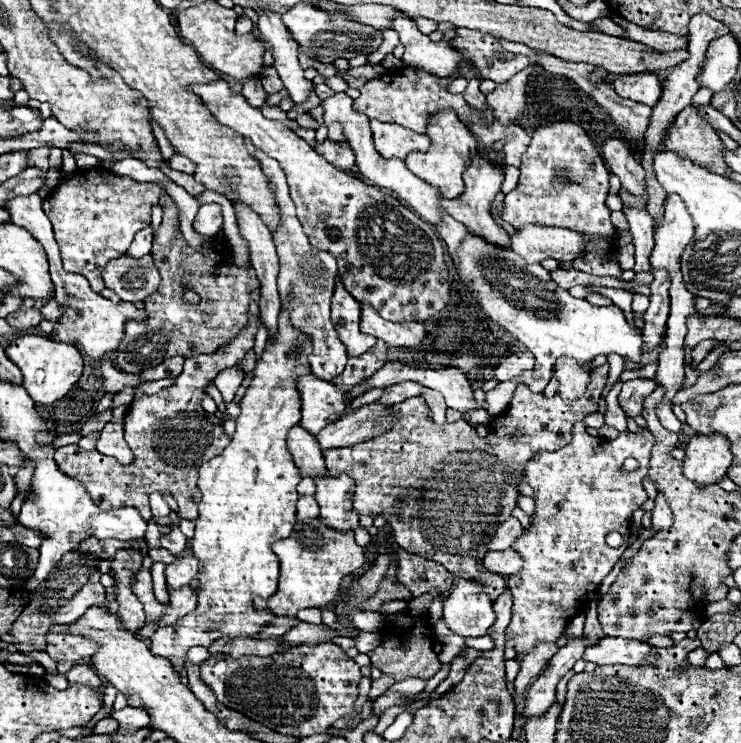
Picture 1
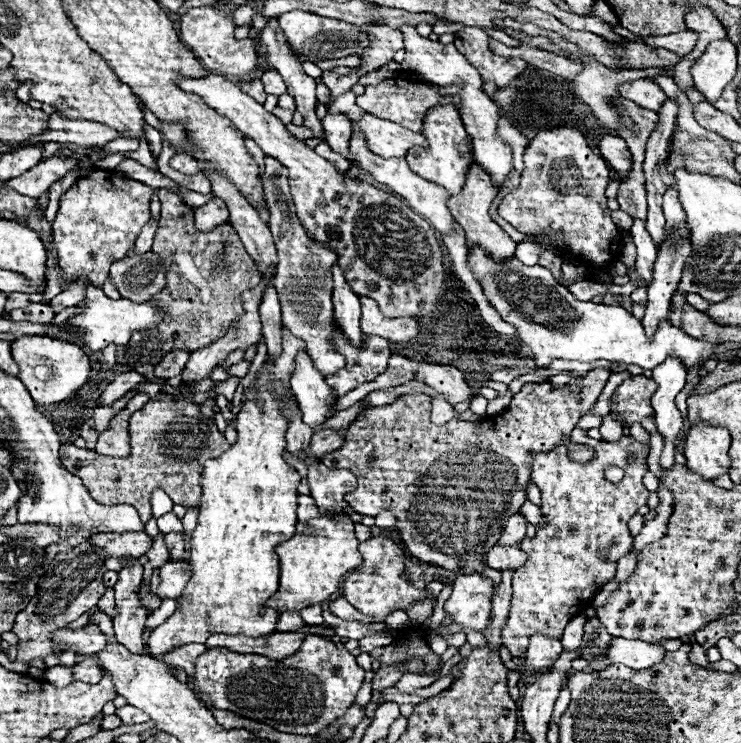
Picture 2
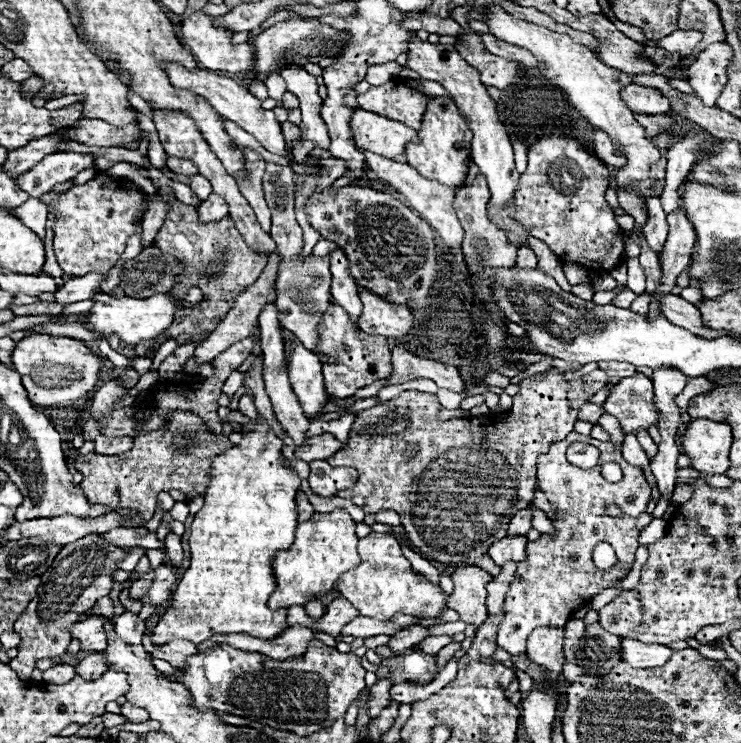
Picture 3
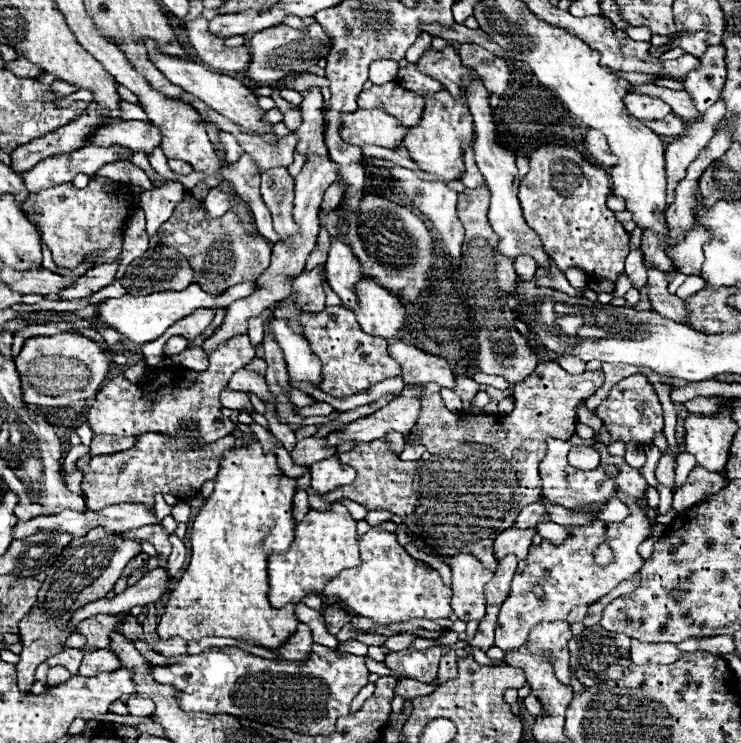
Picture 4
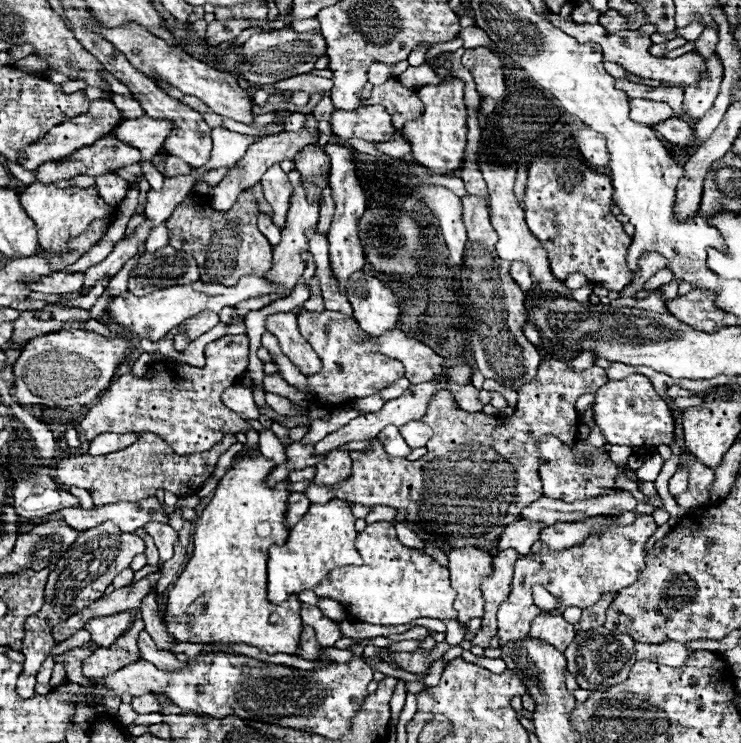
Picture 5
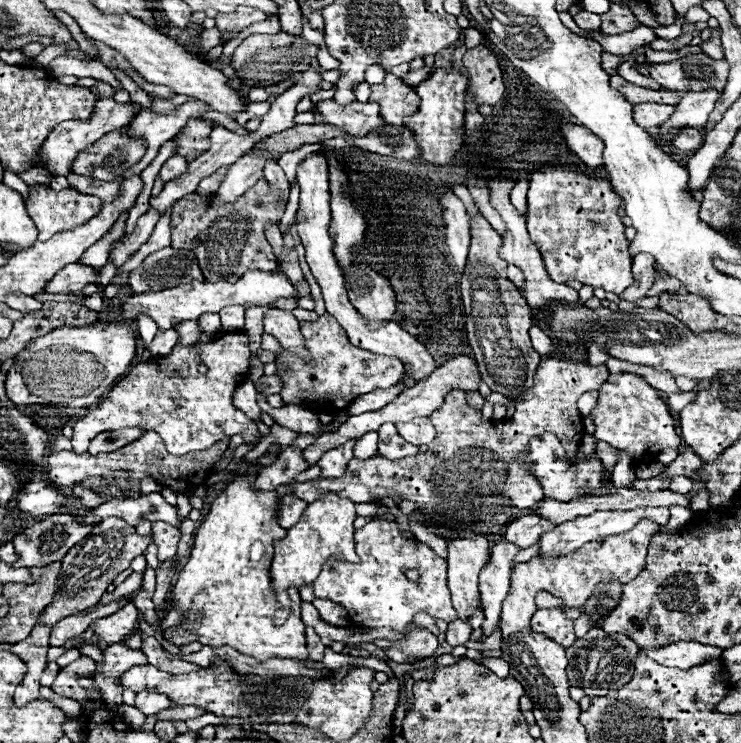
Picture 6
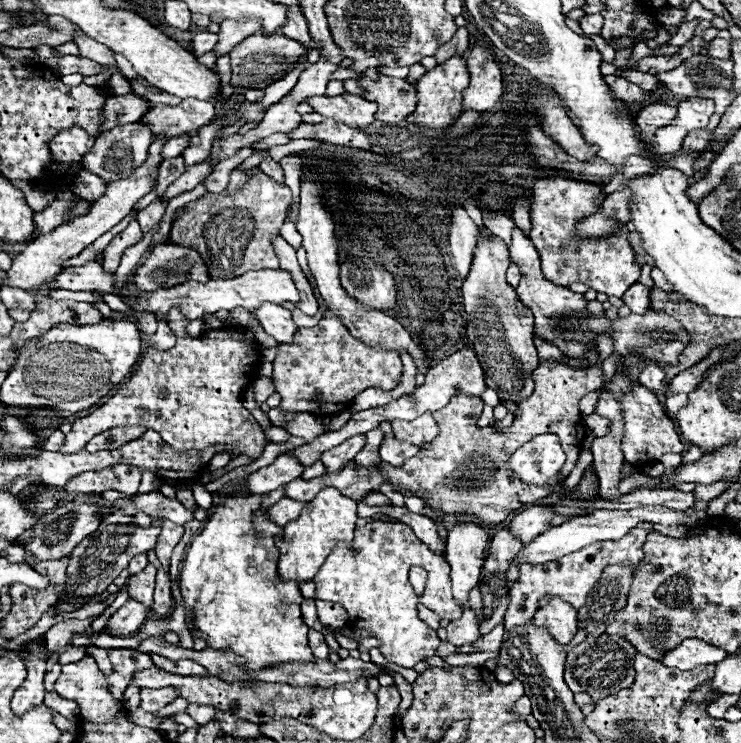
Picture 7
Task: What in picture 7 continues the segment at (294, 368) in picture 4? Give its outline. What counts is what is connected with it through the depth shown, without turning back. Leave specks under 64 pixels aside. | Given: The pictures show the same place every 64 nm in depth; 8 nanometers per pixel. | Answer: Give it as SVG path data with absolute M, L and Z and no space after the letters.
M264 304L254 310L266 334L270 334L276 342L288 344L292 342L292 334L296 332L296 324L290 318L290 312L278 304Z

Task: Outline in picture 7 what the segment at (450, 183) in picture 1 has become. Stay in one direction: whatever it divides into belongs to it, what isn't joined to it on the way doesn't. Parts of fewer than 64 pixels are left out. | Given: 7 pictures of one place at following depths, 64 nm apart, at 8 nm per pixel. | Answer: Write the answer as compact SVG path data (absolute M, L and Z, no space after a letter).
M452 56L446 62L438 64L436 68L428 70L422 78L418 78L416 82L416 90L418 90L418 106L416 112L410 114L406 120L408 122L416 122L420 126L428 126L428 128L446 128L450 126L460 114L462 114L462 90L470 84L470 72L466 66L466 60L462 56Z

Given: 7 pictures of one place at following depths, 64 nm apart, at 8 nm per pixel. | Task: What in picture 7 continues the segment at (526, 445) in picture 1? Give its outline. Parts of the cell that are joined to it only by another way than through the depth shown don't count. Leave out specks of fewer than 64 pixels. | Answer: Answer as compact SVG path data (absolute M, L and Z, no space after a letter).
M540 362L540 366L532 372L536 382L534 394L528 400L518 400L520 416L514 418L514 424L506 430L494 430L492 426L478 426L484 403L480 397L456 394L444 408L434 412L440 434L432 440L430 450L418 452L414 458L406 460L402 468L394 468L382 462L376 470L362 466L344 466L338 474L326 474L312 480L296 478L292 484L284 486L284 496L300 502L310 502L322 488L334 486L344 496L352 500L362 500L368 492L380 490L380 486L390 480L392 486L402 486L414 490L416 496L426 500L426 506L436 514L464 514L468 520L474 520L482 526L500 524L510 516L512 510L522 510L538 500L552 494L546 486L528 486L512 476L504 464L508 458L532 440L538 434L550 432L556 434L564 446L568 456L566 466L560 470L558 478L564 480L576 466L580 458L580 446L586 438L586 424L582 422L582 412L578 410L578 402L584 394L602 386L602 366L590 368L570 368L558 362Z

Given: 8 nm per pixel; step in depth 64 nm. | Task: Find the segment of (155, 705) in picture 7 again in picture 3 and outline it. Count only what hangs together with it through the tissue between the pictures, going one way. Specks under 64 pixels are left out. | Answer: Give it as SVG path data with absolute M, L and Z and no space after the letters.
M126 702L126 704L122 704L122 716L126 716L130 722L144 722L144 720L148 720L148 710L144 710L132 702Z

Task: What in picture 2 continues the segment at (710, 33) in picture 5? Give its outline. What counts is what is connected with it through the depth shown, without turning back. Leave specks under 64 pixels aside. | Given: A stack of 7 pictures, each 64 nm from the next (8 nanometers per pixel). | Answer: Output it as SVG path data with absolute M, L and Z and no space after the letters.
M684 30L678 34L666 34L666 36L654 36L654 38L644 38L644 42L652 48L666 48L670 52L676 52L680 56L686 56L692 52L692 46L696 44L698 34L692 30Z

